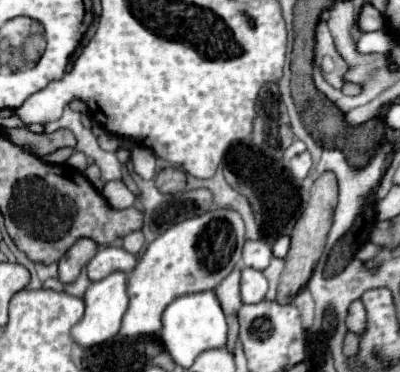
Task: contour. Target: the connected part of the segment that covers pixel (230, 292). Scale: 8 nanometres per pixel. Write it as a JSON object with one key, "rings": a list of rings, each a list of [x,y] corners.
{"rings":[[[234,269],[216,289],[214,289],[220,305],[222,305],[222,311],[226,315],[226,321],[228,321],[228,343],[226,343],[226,349],[230,353],[234,353],[236,349],[236,339],[238,339],[238,319],[236,319],[236,313],[242,305],[242,299],[240,299],[240,271]]]}

